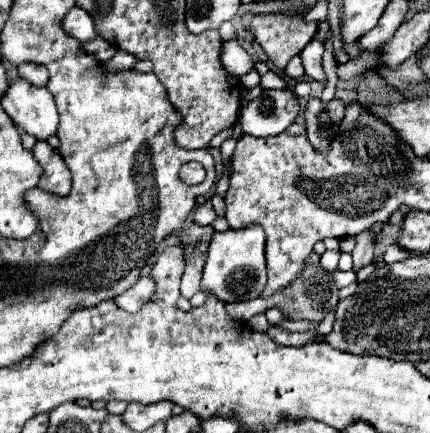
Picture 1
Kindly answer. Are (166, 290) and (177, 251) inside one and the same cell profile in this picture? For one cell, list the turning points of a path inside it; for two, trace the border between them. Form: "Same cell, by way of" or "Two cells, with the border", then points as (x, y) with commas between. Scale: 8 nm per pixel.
Same cell, by way of (171, 285)

